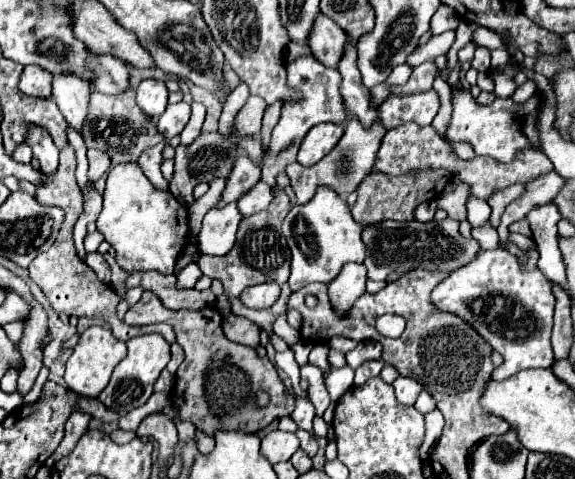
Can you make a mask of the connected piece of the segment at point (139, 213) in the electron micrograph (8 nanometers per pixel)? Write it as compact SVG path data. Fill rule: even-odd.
M136 162L118 164L108 172L104 208L96 226L114 246L116 260L126 272L158 270L160 274L172 274L176 258L184 250L190 234L188 208L170 192L154 188Z

